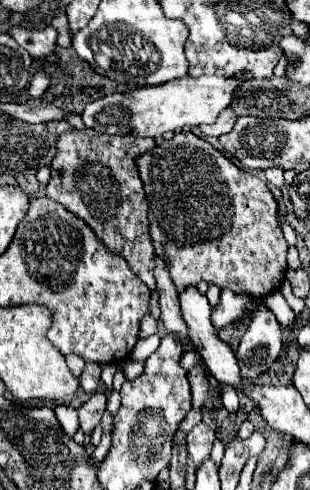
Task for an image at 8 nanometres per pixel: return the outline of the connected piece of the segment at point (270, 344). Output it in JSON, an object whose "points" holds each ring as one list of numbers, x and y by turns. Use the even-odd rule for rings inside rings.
{"points":[[262,305,248,325,248,331,240,339,236,359,242,379,256,379,278,359,282,351,282,329,272,311]]}

